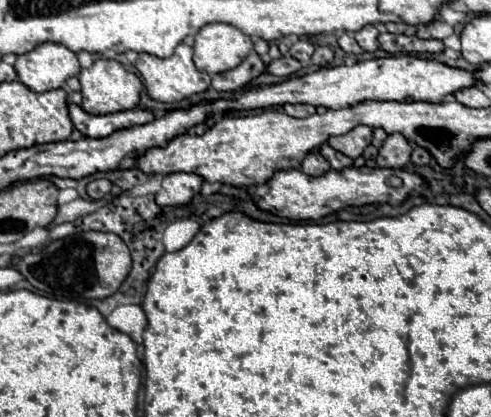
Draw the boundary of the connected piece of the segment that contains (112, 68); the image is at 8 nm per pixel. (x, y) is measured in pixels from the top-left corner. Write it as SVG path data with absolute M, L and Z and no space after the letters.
M101 58L93 62L91 68L81 70L79 82L81 96L83 96L81 108L89 114L111 114L121 110L133 110L139 104L139 94L143 88L141 80L133 72L127 72L123 64L119 64L117 60L107 60L107 58Z

